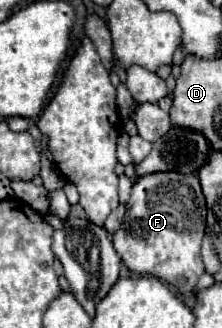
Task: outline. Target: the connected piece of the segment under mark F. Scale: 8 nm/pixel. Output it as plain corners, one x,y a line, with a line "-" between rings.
178,171
138,177
132,185
126,217
112,237
124,265
134,273
150,273
164,279
180,293
194,291
198,277
204,273
200,243
206,227
206,201
198,177

